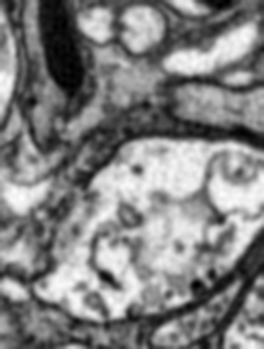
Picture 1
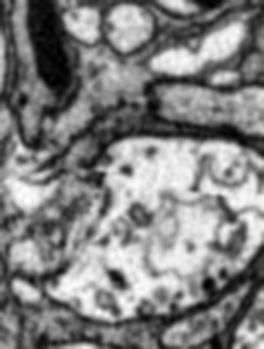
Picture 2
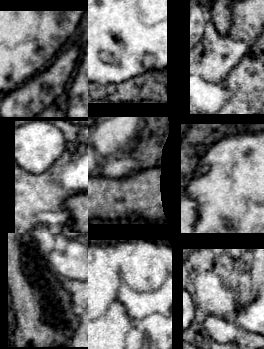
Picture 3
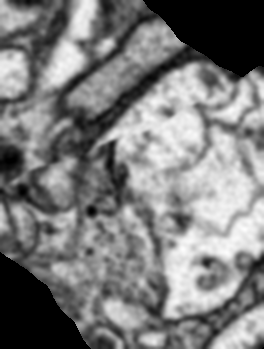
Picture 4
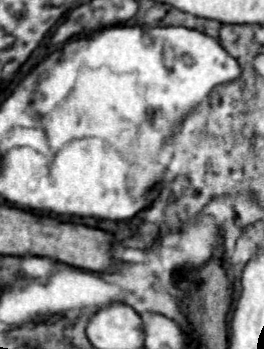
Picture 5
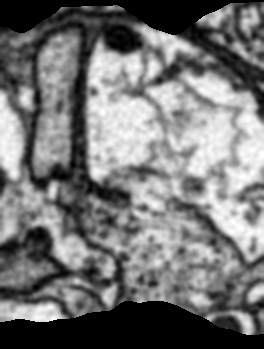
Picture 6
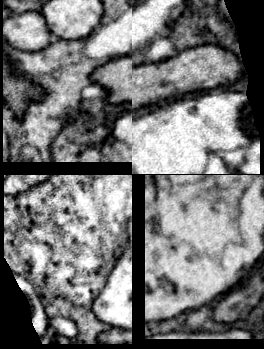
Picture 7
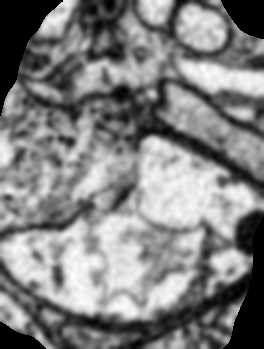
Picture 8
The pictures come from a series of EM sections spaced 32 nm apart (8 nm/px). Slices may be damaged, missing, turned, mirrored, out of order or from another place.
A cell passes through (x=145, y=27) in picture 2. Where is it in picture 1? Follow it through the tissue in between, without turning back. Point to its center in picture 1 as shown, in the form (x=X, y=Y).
(x=142, y=27)

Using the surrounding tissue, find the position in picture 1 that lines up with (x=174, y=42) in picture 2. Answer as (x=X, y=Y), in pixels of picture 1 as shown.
(x=185, y=41)

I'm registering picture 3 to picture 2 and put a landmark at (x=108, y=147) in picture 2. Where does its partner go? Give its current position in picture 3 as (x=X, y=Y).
(x=207, y=156)

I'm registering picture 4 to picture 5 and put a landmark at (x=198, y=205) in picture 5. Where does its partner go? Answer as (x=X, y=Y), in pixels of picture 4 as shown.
(x=81, y=205)

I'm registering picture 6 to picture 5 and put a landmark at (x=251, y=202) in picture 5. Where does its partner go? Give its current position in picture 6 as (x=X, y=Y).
(x=122, y=296)

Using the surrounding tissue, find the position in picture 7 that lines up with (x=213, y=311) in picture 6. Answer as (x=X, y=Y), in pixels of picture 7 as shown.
(x=33, y=290)

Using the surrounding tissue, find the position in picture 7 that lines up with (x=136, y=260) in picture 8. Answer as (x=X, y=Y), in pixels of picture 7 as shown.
(x=211, y=218)

